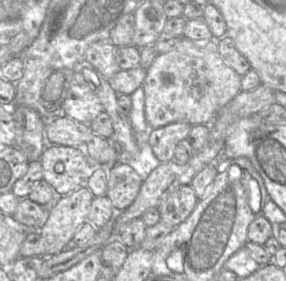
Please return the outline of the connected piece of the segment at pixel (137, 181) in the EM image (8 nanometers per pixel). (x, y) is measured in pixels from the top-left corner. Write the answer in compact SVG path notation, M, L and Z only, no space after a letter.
M116 163L108 167L106 196L116 212L127 209L136 199L142 186L143 178L126 163Z

